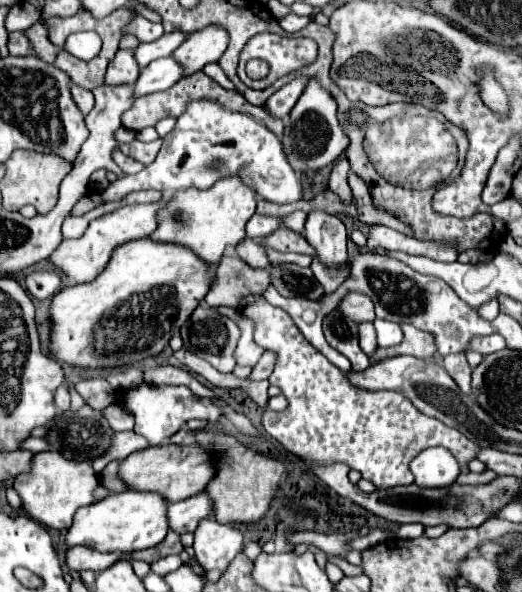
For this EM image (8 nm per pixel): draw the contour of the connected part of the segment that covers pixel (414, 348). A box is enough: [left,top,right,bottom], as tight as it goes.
[373,323,435,363]

